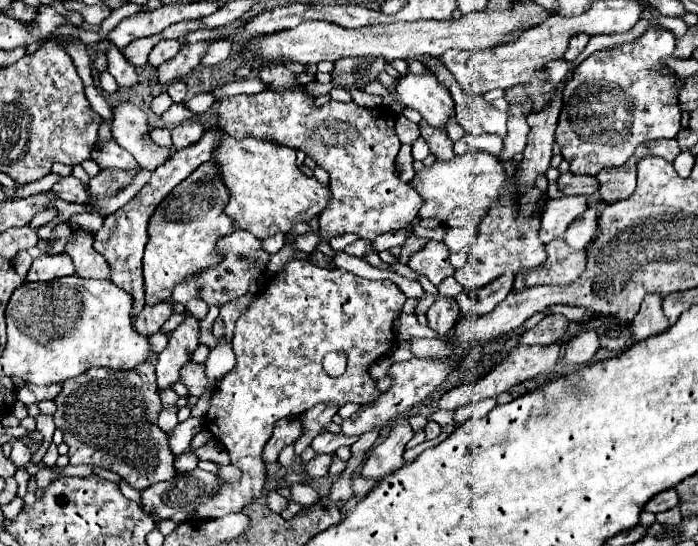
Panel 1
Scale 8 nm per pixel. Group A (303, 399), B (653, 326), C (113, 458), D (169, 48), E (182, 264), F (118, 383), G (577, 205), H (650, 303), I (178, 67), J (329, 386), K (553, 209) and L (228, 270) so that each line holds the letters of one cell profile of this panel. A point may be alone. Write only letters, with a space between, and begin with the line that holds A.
A J
B H
C F
D
E
G K
I
L

